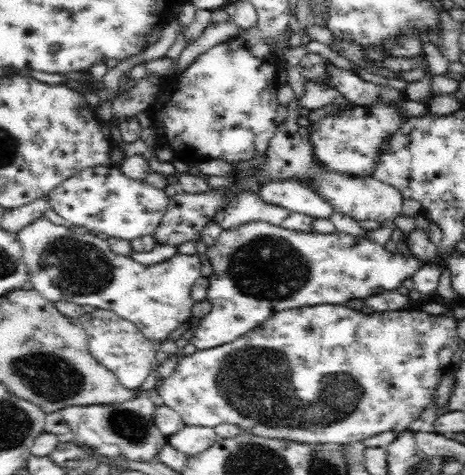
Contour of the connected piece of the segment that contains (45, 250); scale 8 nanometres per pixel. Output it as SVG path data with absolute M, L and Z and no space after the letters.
M44 216L22 227L15 235L21 246L21 260L27 267L33 290L54 304L65 300L80 306L90 305L98 310L112 310L132 322L155 344L166 341L172 331L191 320L190 311L194 303L190 301L190 290L196 280L203 276L201 270L206 264L204 256L198 253L191 256L178 253L161 264L145 267L133 262L128 256L117 256L110 250L107 241L97 235L54 225Z

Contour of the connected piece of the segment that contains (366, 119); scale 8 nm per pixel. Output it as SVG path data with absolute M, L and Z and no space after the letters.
M374 104L374 106L352 106L341 108L339 115L330 114L316 124L309 125L308 137L314 145L316 159L326 169L350 173L357 177L369 176L375 163L379 144L401 123L404 118L395 107Z

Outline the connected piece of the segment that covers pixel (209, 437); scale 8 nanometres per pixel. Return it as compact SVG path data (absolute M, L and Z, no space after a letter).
M188 426L168 437L169 445L187 457L200 456L210 446L218 442L219 436L213 428L202 428L201 426Z

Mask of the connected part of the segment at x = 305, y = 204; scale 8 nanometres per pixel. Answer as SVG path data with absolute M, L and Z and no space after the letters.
M282 180L264 184L257 192L258 198L270 206L280 206L290 212L298 212L313 219L330 218L332 207L299 180Z

